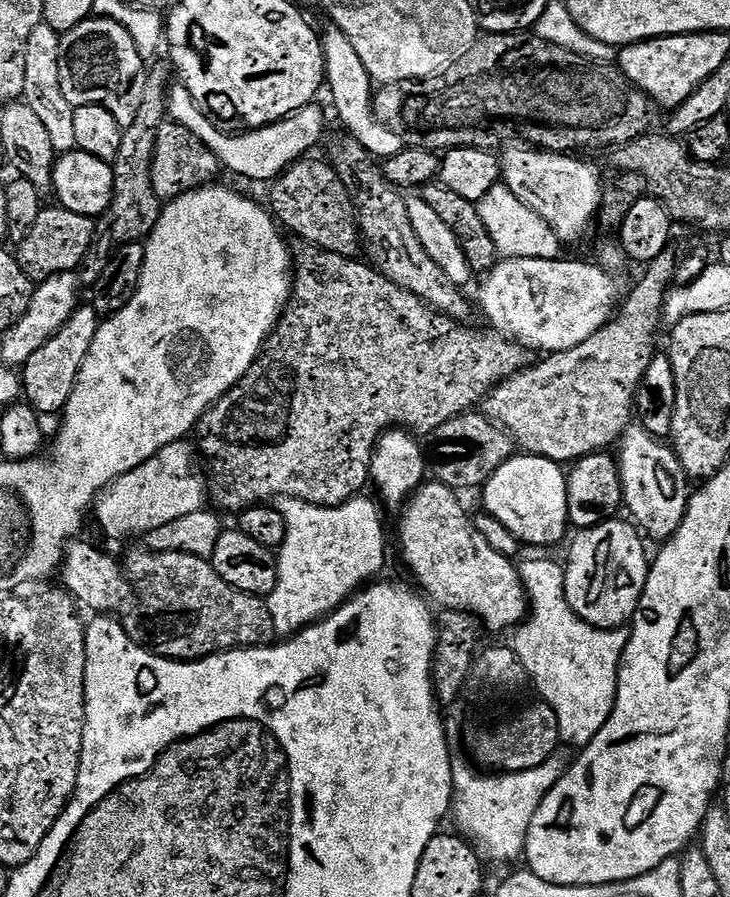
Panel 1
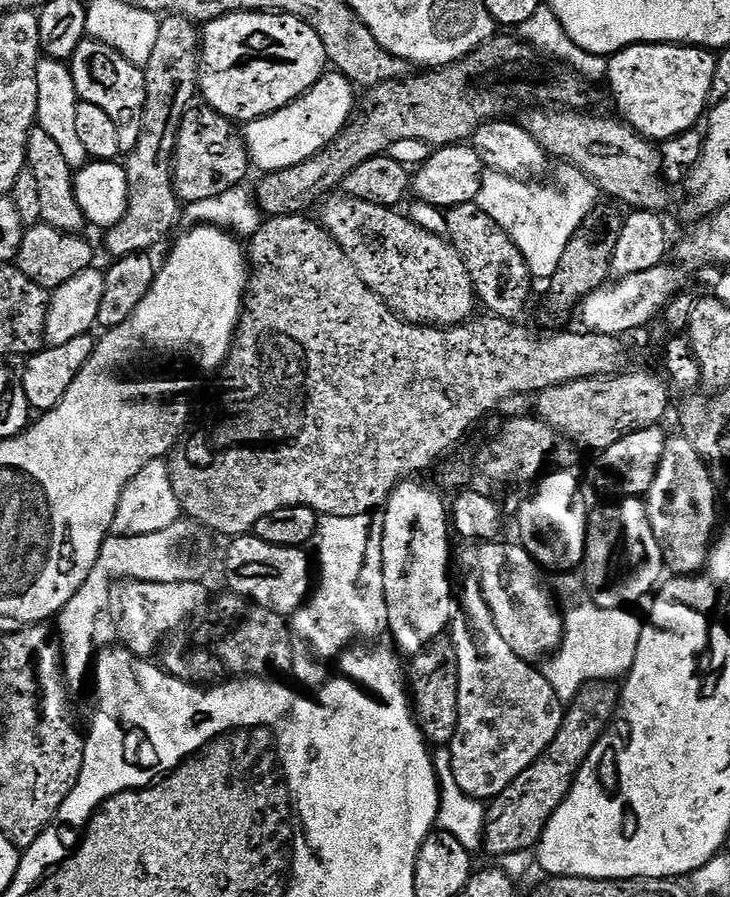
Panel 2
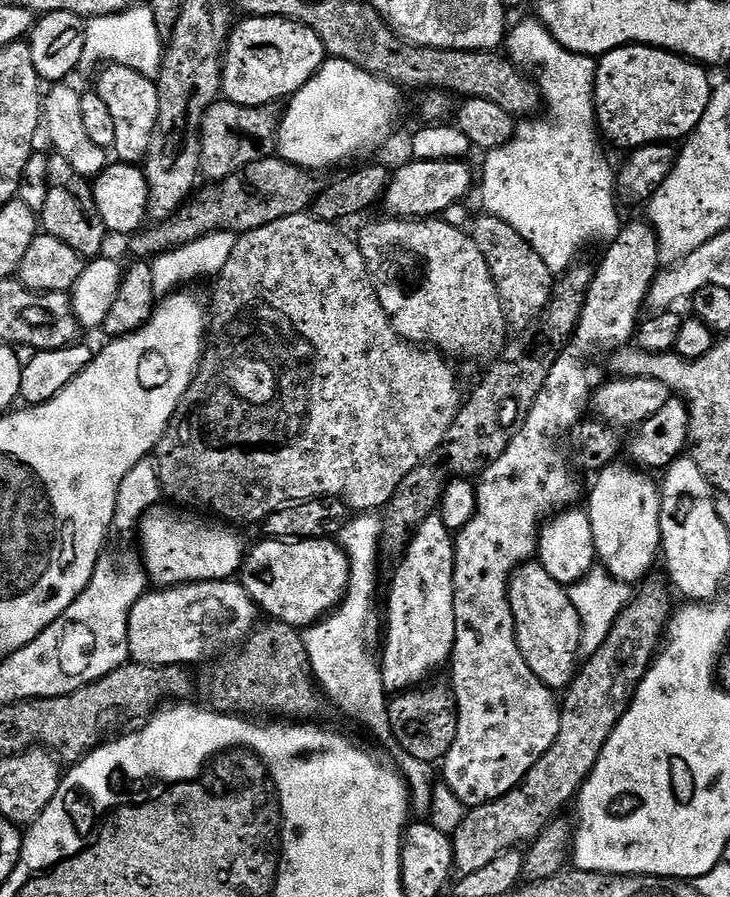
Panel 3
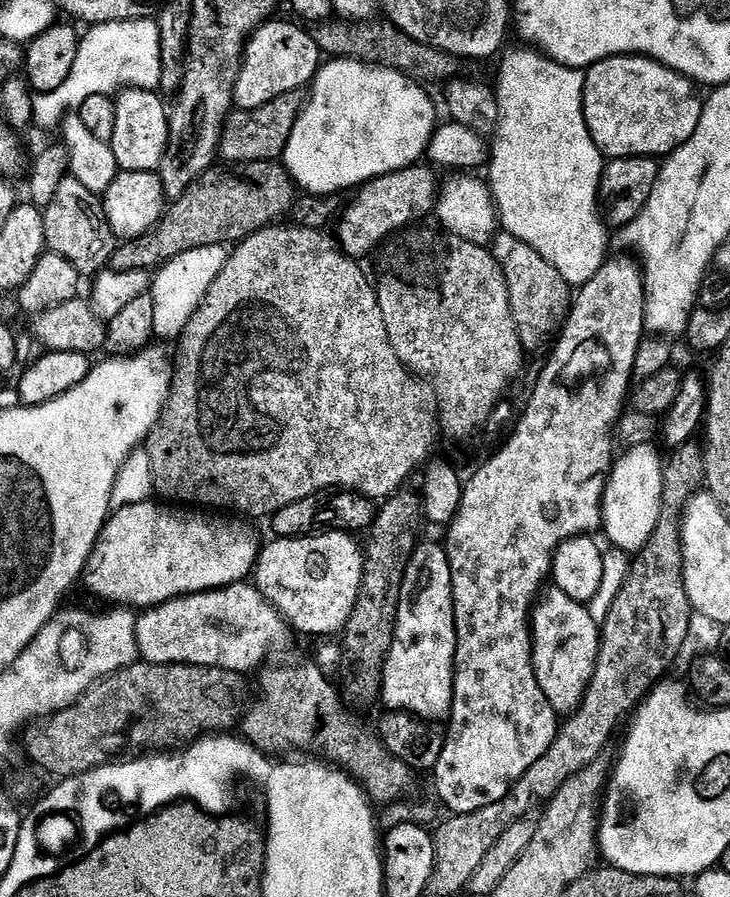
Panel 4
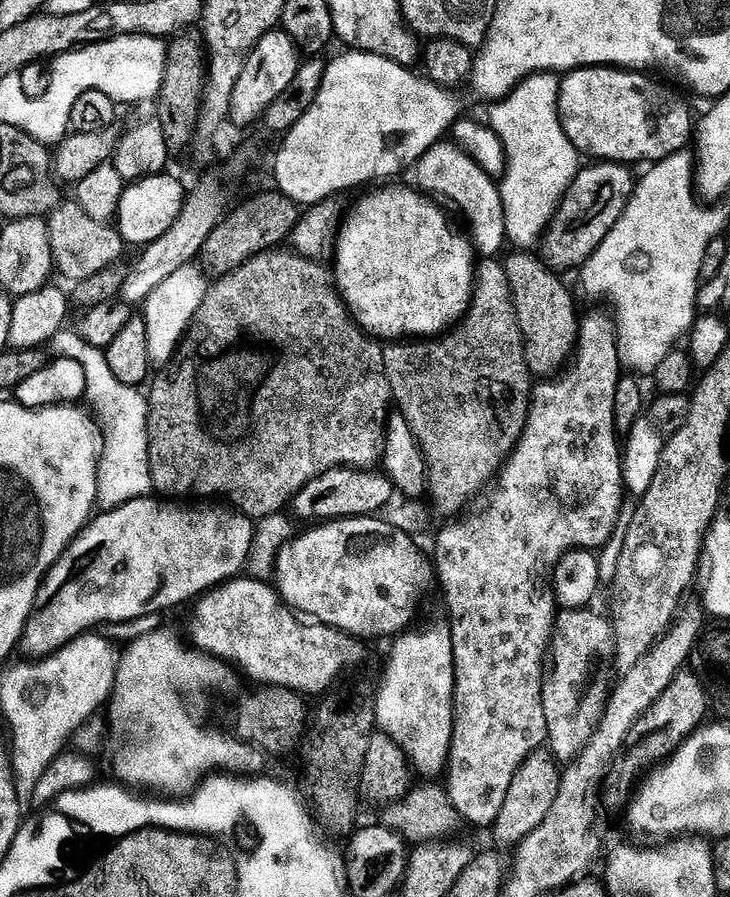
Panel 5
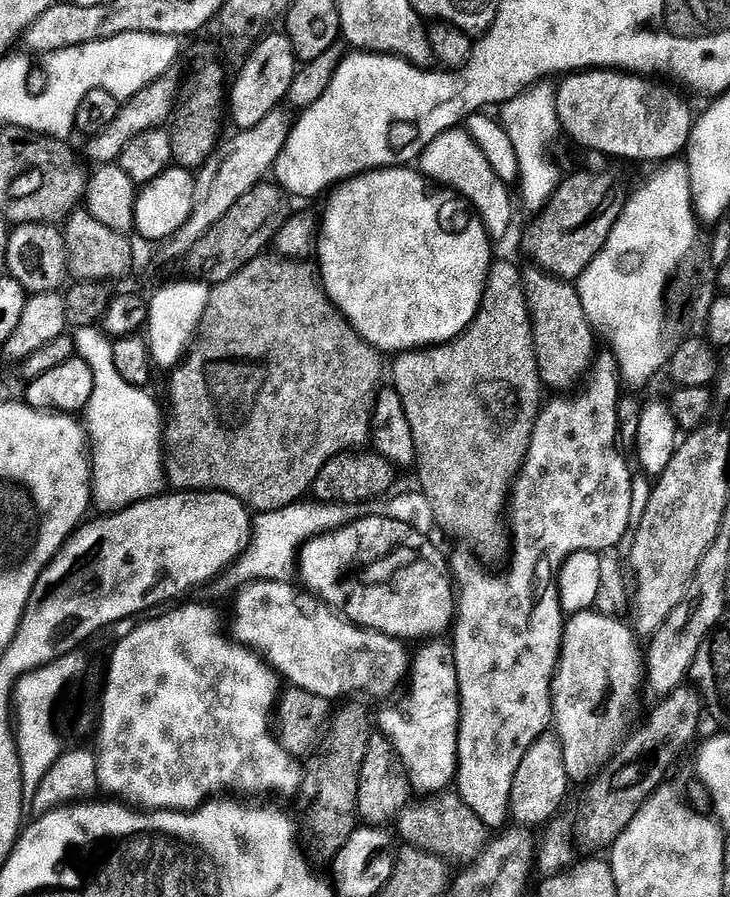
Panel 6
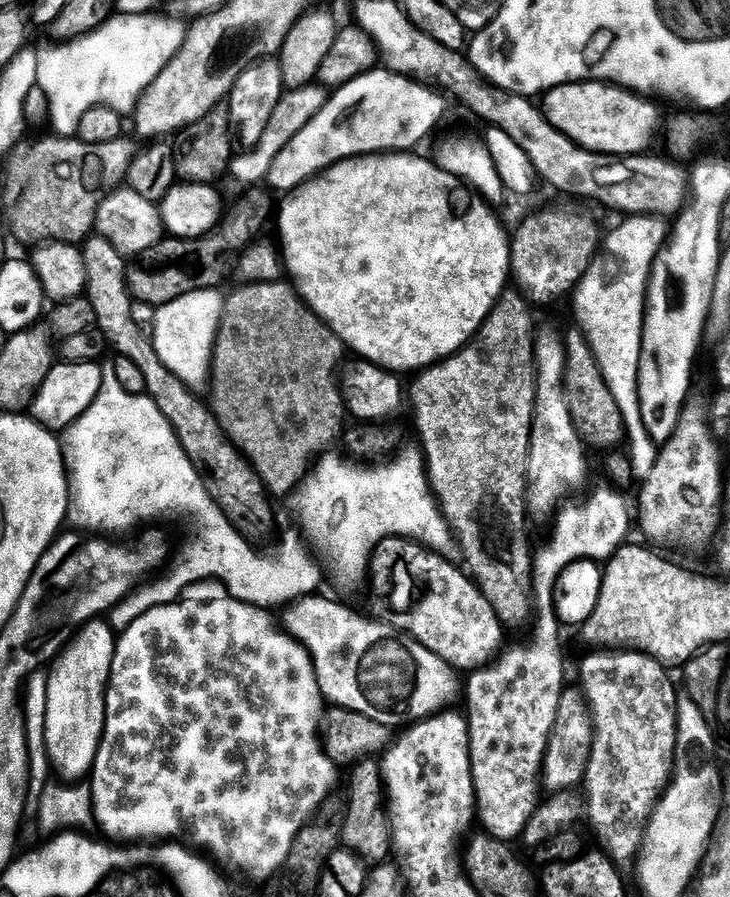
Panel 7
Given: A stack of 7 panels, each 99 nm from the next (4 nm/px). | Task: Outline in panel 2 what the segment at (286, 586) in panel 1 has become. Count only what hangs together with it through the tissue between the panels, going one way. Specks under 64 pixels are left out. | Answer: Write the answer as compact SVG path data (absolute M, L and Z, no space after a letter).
M380 514L366 516L329 516L319 521L316 529L314 547L315 559L318 561L318 583L314 591L305 600L304 605L290 617L290 631L297 641L312 656L308 656L294 668L294 673L304 684L325 683L324 664L320 660L335 661L349 647L351 640L359 636L376 636L388 627L388 611L386 610L386 594L382 586L382 534L384 533L384 517Z

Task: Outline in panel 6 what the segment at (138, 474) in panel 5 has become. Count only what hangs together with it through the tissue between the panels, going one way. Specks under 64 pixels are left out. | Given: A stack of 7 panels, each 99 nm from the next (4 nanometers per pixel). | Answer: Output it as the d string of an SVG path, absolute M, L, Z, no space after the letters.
M96 330L85 331L83 336L84 345L83 342L79 345L78 356L88 363L94 374L94 394L86 409L86 440L90 445L92 500L95 507L97 504L101 508L101 513L115 514L123 512L133 504L139 504L142 500L151 500L165 491L166 424L162 416L160 420L160 408L147 396L147 391L130 386L130 382L122 382L118 370L114 368L114 354L109 341Z

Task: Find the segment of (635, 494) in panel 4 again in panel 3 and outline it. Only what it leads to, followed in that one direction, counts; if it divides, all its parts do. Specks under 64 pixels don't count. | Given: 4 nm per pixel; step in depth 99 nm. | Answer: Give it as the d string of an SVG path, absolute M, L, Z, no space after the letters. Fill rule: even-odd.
M613 467L605 471L599 477L600 492L608 504L616 503L616 508L604 508L594 516L594 531L596 547L599 549L598 560L609 572L619 573L619 568L624 568L624 573L619 573L618 579L621 584L629 586L637 583L635 572L639 570L640 564L648 568L652 559L657 559L660 548L660 493L658 484L647 480L645 473L640 470L633 470L631 467ZM613 471L613 472L612 472ZM632 471L632 472L631 472ZM616 520L624 527L625 536L612 537L615 534ZM636 580L636 581L635 581Z

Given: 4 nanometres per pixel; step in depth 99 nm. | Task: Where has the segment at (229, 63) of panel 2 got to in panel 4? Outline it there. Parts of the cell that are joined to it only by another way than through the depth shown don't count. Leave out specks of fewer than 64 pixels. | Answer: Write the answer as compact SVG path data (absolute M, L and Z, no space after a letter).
M276 19L261 24L248 37L236 85L232 87L232 99L237 109L260 107L288 91L303 89L318 71L322 53L316 47L315 39L309 33L307 36L304 33L307 31L299 23L287 24L284 20Z

